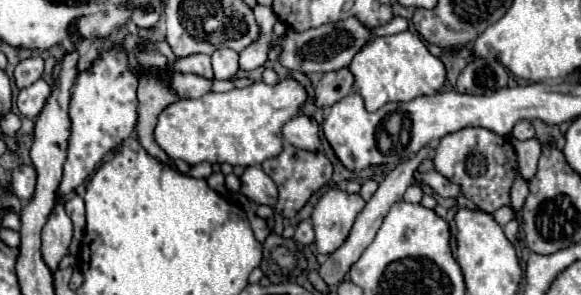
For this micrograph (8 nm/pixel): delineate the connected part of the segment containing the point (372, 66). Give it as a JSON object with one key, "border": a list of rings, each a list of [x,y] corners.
{"border":[[[410,31],[370,39],[354,55],[348,69],[354,75],[354,89],[364,97],[368,111],[378,111],[388,101],[410,101],[418,95],[438,93],[446,81],[442,61],[430,55],[424,41]]]}

